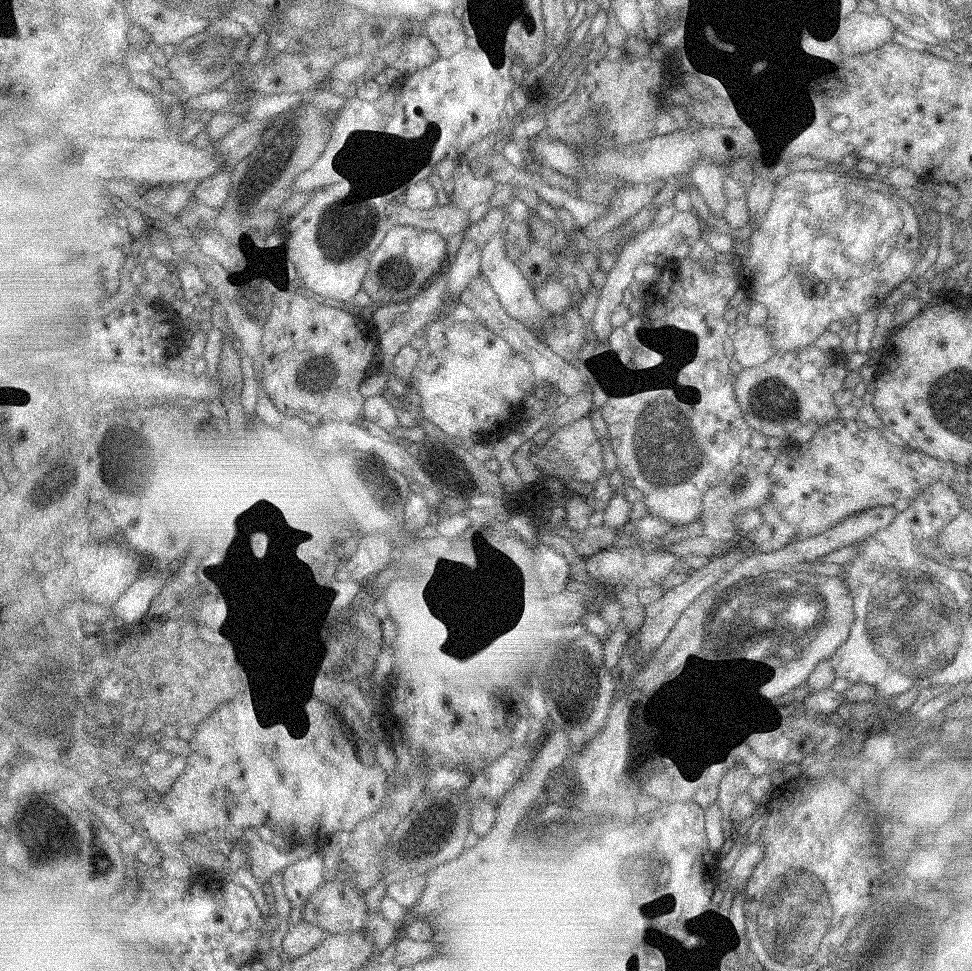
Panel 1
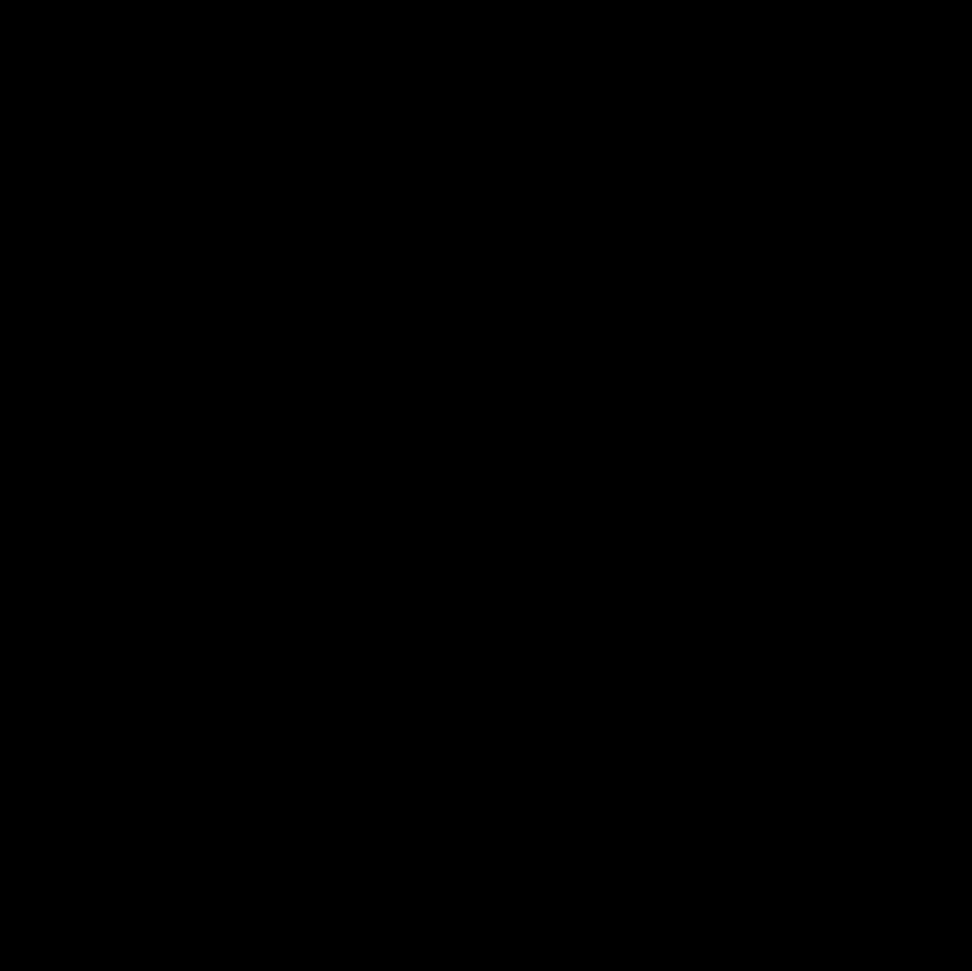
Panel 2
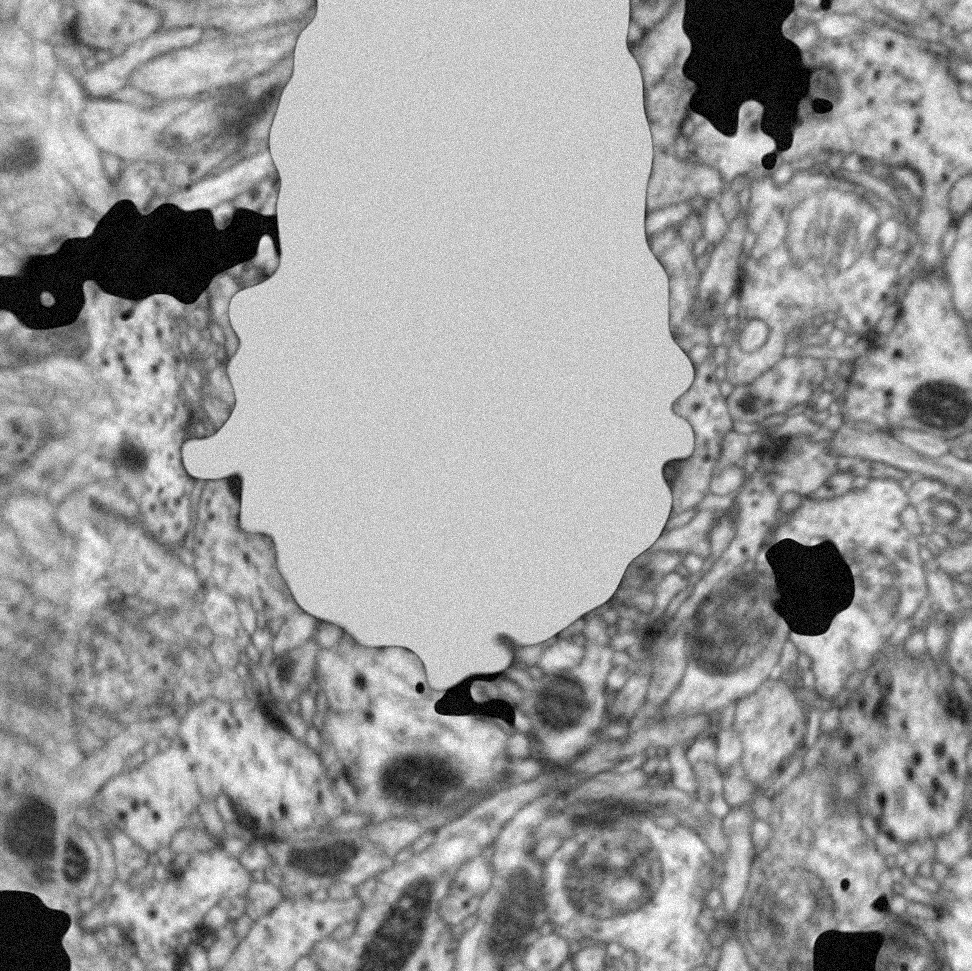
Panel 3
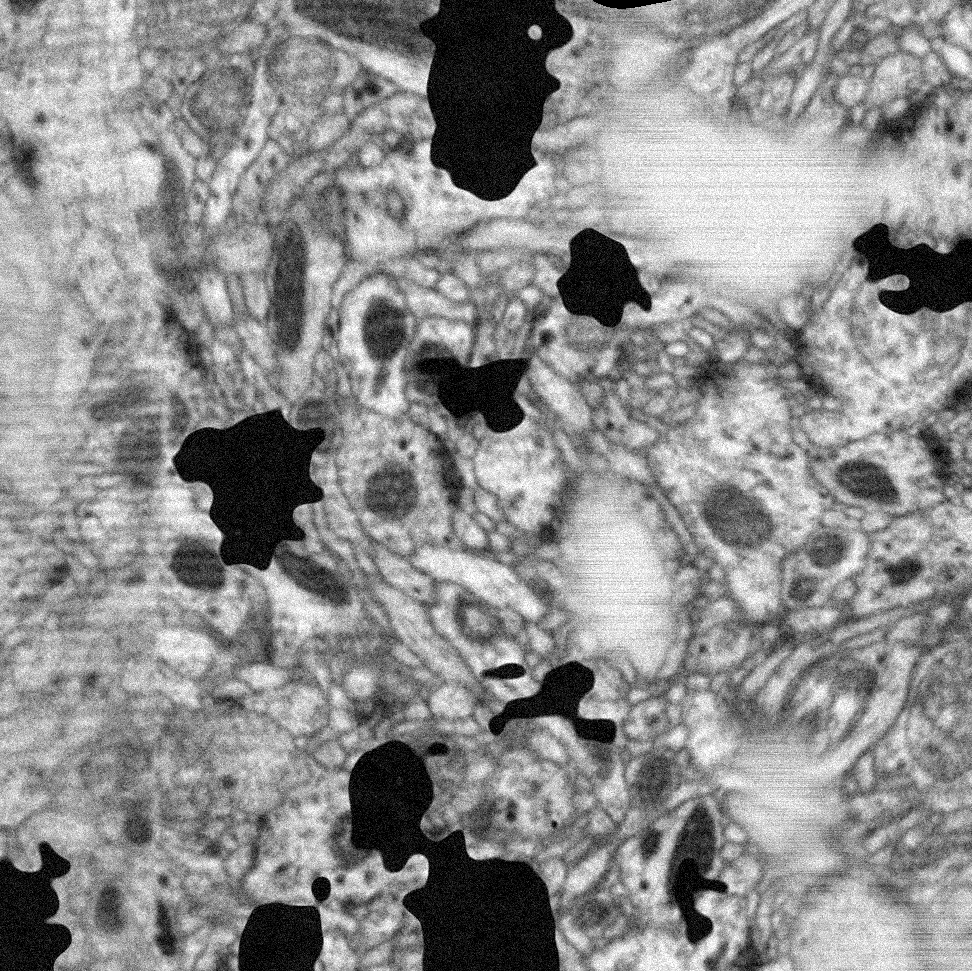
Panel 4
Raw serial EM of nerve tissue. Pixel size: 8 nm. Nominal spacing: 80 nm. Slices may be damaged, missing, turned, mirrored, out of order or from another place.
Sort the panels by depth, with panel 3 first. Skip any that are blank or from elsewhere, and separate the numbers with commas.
3, 1, 4

